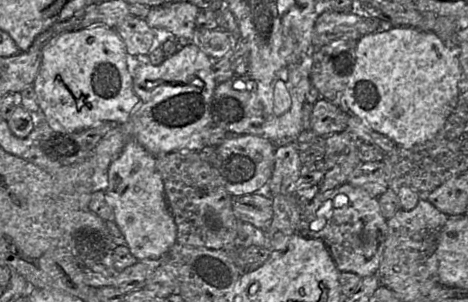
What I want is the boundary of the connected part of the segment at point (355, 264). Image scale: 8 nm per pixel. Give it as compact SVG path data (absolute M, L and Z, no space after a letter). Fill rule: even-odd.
M346 183L331 192L316 194L306 205L302 201L302 217L309 225L309 237L321 239L326 244L340 272L353 272L362 278L377 274L387 237L387 219L376 197Z

